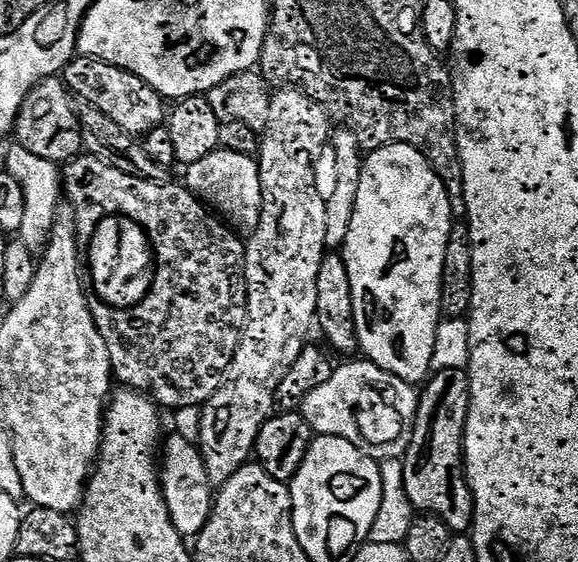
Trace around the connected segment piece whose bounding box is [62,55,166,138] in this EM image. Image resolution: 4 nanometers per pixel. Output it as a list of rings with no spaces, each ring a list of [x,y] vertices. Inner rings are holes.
[[[77,55],[69,64],[64,65],[62,79],[65,88],[73,97],[84,99],[85,105],[97,108],[110,122],[118,122],[118,126],[129,136],[142,138],[147,133],[161,127],[166,120],[166,101],[163,96],[152,89],[142,78],[122,70],[118,66],[110,66],[91,56]]]

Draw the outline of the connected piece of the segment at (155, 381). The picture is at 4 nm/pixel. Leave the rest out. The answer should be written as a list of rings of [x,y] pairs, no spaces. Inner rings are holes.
[[[151,183],[146,196],[150,198],[150,210],[136,212],[136,221],[142,224],[146,260],[153,275],[146,300],[128,312],[114,312],[98,302],[88,302],[96,328],[106,342],[113,377],[123,387],[141,392],[161,409],[202,406],[220,389],[228,362],[234,358],[244,331],[240,320],[248,320],[248,289],[244,283],[245,241],[217,219],[187,187],[180,185],[179,188],[172,183]],[[212,332],[228,332],[228,360],[224,356],[208,356],[208,340],[216,340]],[[180,356],[196,356],[196,360],[180,360]]]

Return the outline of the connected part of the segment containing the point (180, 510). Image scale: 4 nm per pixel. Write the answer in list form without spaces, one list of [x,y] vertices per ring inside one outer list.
[[[172,436],[167,440],[168,437],[163,441],[162,459],[158,464],[160,489],[178,534],[185,538],[195,538],[200,535],[212,513],[214,488],[208,482],[199,447],[193,441],[191,444],[184,436]]]

